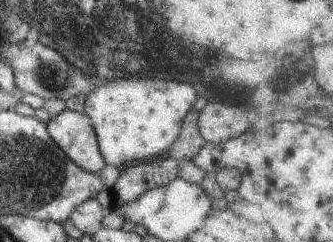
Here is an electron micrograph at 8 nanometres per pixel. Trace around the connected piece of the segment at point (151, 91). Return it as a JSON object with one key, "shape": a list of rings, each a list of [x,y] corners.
{"shape":[[[157,78],[116,79],[87,95],[84,114],[93,120],[105,164],[122,170],[166,155],[179,137],[182,122],[197,99],[195,88],[183,82]]]}

